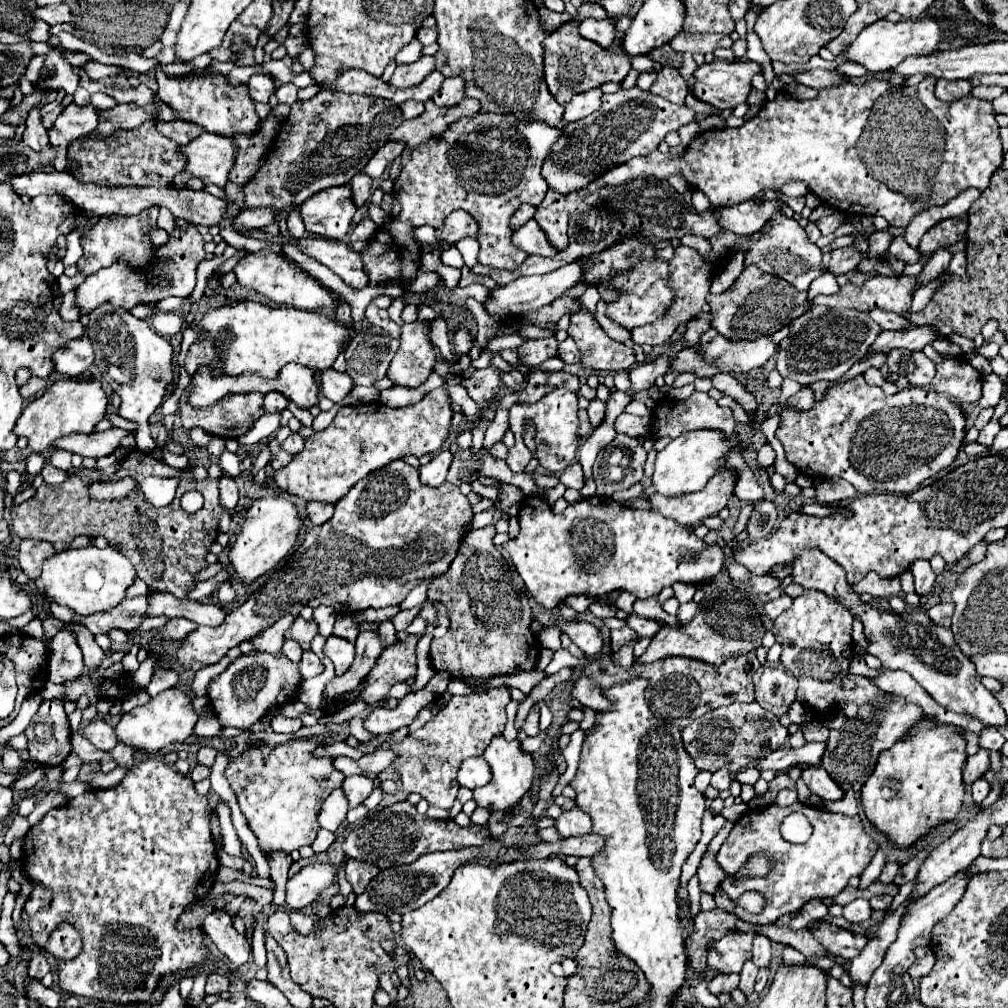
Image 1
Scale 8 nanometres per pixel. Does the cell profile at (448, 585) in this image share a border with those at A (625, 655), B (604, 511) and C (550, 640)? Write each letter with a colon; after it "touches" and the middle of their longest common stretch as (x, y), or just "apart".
A: apart
B: touches (522, 580)
C: touches (538, 642)

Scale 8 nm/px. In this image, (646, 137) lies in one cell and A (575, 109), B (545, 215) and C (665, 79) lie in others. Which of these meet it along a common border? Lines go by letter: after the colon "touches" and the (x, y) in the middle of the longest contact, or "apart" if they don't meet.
A: touches (587, 115)
B: touches (558, 192)
C: touches (664, 98)

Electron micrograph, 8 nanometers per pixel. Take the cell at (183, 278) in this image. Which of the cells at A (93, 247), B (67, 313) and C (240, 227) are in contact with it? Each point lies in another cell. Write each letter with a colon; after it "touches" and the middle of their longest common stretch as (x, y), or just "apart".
A: touches (126, 265)
B: touches (74, 303)
C: apart

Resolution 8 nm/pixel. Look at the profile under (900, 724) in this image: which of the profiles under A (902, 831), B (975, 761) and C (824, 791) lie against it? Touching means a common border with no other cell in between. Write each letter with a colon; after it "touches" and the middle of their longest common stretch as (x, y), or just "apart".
A: touches (876, 763)
B: apart
C: touches (832, 778)

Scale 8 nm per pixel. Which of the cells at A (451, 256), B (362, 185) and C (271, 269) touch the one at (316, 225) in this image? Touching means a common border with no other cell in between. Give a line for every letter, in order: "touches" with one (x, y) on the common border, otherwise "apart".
A: apart
B: touches (352, 196)
C: apart

